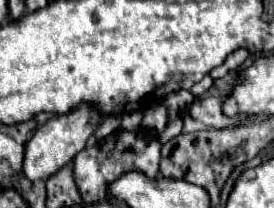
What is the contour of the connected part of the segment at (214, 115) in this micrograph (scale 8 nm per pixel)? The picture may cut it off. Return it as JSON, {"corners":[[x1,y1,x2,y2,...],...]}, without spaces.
{"corners":[[217,96,217,98,205,98,205,100,197,100,191,104,191,108,185,114,185,124,183,124,183,132,195,132,195,130,207,130,209,126,213,128,229,128,235,126,243,120,247,120,249,116,239,114,233,118,227,118,221,112,221,104,223,104,225,96]]}

